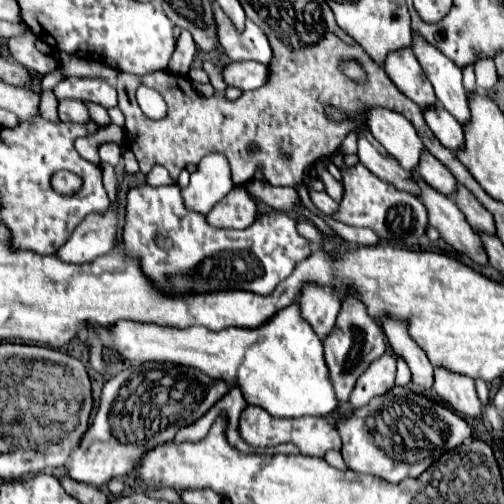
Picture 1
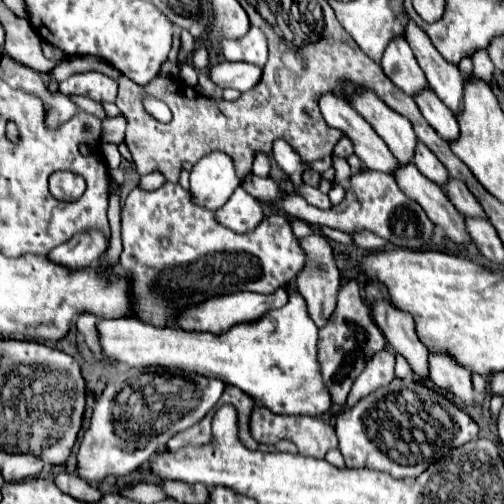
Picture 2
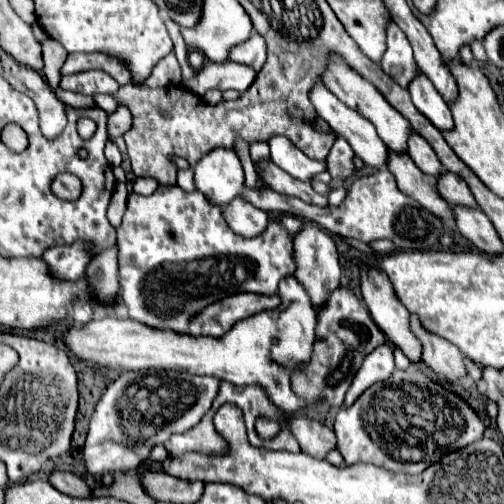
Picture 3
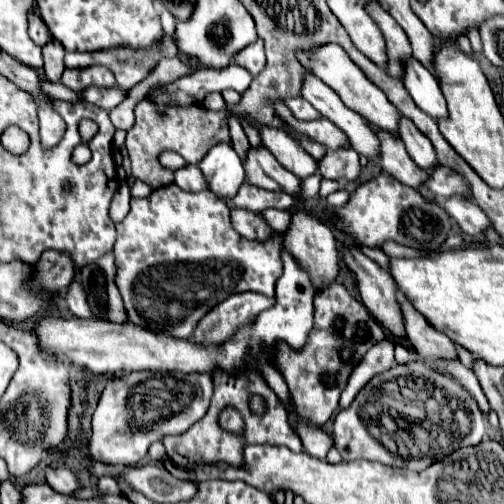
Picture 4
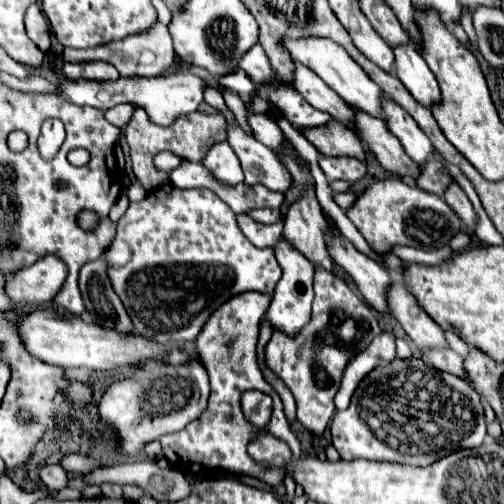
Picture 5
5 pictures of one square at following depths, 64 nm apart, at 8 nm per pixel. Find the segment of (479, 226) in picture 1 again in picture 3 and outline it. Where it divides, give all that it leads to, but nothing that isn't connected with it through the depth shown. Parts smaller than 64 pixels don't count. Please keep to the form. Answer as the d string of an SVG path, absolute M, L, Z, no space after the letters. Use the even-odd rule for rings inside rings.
M442 172L442 176L438 178L438 190L444 196L444 200L452 206L466 206L466 208L478 206L468 184L452 172Z

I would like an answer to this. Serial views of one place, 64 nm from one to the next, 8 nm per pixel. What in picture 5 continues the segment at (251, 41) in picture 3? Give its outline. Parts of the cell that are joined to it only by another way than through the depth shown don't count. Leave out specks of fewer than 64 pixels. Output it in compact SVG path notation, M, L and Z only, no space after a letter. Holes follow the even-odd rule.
M254 44L242 58L240 68L252 78L254 84L264 84L272 78L272 68L268 62L268 56L264 54L264 48L260 44Z

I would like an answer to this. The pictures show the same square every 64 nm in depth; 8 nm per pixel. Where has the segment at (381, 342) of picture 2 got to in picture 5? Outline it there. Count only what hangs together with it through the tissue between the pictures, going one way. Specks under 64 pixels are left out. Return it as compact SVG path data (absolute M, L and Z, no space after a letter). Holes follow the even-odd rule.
M316 268L310 324L304 326L296 338L276 332L266 344L266 364L294 394L298 420L312 436L322 436L336 412L334 396L336 388L340 388L344 364L348 364L356 352L362 352L380 332L382 328L378 324L378 314L360 296L356 296L346 282L336 278L332 272Z

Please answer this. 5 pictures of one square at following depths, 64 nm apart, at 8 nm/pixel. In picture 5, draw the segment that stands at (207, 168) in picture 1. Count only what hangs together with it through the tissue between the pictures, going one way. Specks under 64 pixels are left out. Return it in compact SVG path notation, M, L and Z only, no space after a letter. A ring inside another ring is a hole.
M218 142L210 148L202 164L220 180L220 184L240 184L244 180L240 160L228 142Z

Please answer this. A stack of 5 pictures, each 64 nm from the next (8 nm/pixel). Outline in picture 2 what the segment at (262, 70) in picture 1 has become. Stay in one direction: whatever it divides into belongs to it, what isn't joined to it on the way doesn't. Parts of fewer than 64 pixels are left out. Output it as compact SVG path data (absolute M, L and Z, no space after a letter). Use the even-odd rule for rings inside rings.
M222 62L210 68L210 78L220 88L236 88L246 92L260 82L262 68L248 62Z

